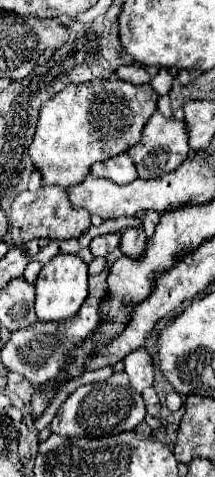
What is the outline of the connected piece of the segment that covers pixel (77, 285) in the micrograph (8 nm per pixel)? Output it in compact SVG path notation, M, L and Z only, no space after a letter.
M57 255L43 265L37 281L35 313L39 321L65 321L77 315L87 297L87 265L77 255Z

